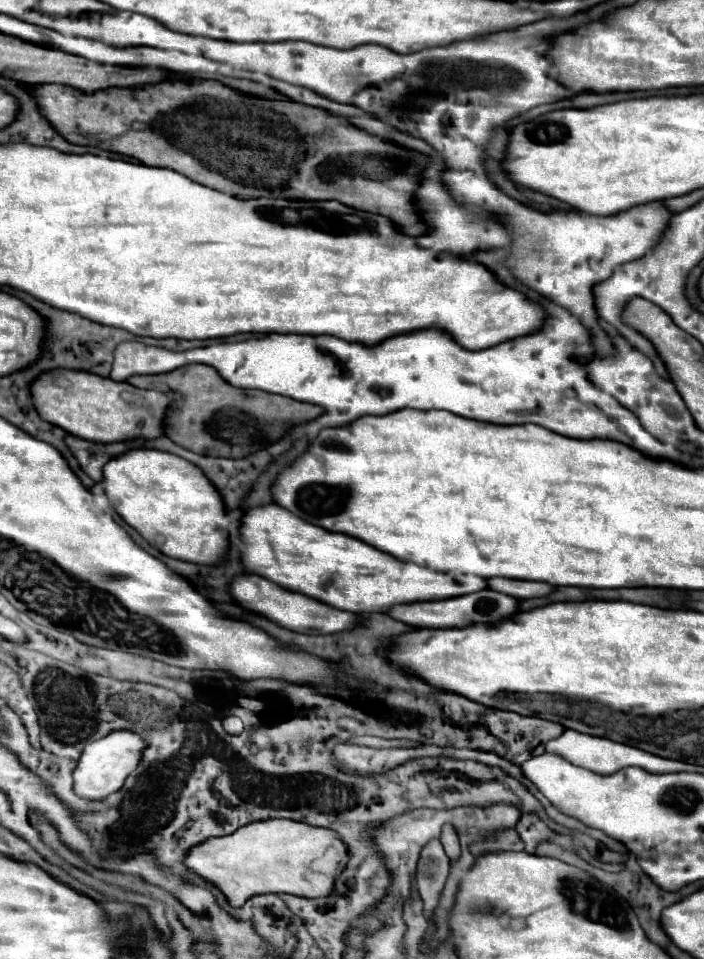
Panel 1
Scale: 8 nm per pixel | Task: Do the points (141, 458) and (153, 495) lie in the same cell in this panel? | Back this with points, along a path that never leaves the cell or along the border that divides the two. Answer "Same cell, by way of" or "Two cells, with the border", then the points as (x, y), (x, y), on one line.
Same cell, by way of (140, 471)

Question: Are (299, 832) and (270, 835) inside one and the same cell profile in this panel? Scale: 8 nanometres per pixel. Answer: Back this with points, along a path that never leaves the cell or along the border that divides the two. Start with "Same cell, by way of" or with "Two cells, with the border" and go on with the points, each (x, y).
Same cell, by way of (284, 835)

